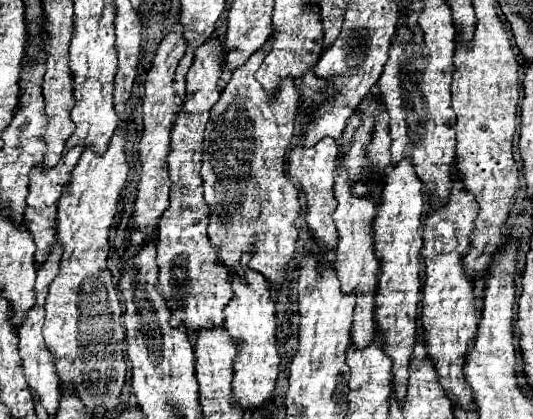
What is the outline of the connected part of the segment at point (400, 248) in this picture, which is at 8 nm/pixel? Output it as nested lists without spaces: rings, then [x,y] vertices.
[[[402,158],[384,178],[382,200],[374,218],[374,240],[376,254],[382,262],[376,290],[374,320],[378,330],[384,334],[386,352],[392,358],[392,384],[394,394],[402,400],[406,396],[406,382],[410,370],[412,350],[416,346],[416,318],[420,302],[420,250],[422,250],[422,212],[424,212],[424,190],[422,180],[416,176],[410,158]]]

